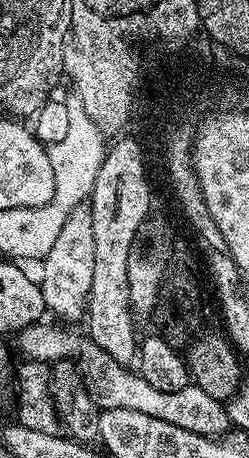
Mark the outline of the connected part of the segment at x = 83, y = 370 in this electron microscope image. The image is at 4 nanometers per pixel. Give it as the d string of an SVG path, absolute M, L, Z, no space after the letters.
M34 323L17 333L16 340L18 340L19 348L28 357L46 362L46 364L53 364L57 360L71 359L74 356L81 385L93 405L101 411L106 409L137 410L138 413L159 418L162 422L190 430L191 433L197 433L199 436L213 438L219 438L231 429L232 423L227 407L211 398L195 383L190 382L182 390L157 390L151 386L150 382L146 382L138 372L114 360L111 354L104 352L103 348L100 348L89 337L82 334L78 336L44 323Z

